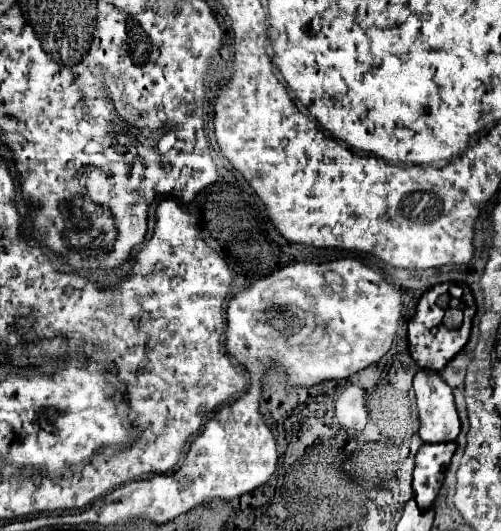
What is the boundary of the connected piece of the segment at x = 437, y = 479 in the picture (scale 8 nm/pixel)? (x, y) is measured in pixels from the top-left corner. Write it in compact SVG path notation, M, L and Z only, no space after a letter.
M442 442L442 444L424 444L416 454L416 468L414 468L414 500L420 508L430 508L436 500L446 468L450 458L456 450L456 442Z

